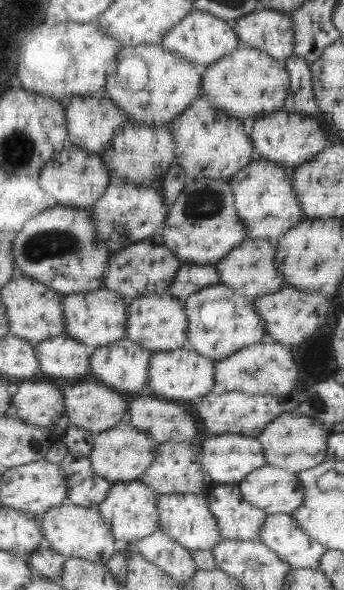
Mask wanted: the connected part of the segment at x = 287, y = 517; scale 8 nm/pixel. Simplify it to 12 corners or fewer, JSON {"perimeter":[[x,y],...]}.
{"perimeter":[[292,514],[267,515],[259,539],[279,560],[317,568],[327,549]]}

